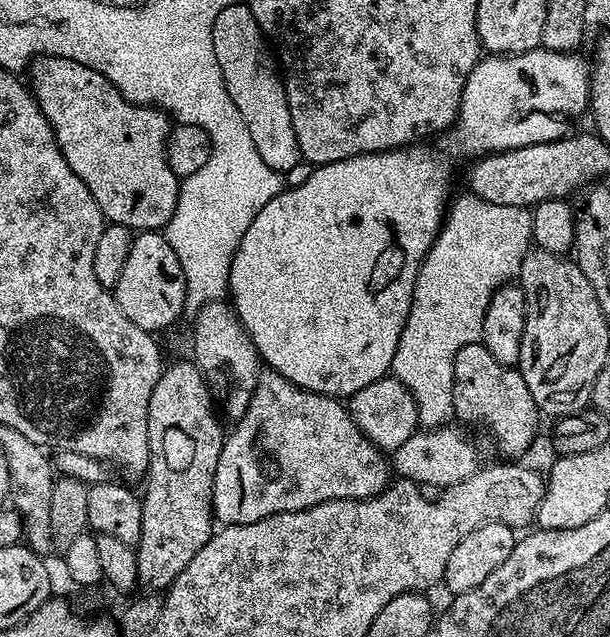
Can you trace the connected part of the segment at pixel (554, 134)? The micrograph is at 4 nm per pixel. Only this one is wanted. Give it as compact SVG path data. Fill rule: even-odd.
M537 49L528 52L520 52L516 55L487 54L485 57L479 58L477 65L472 69L472 73L464 85L464 93L460 101L456 126L452 131L455 141L458 142L459 149L462 151L471 151L471 156L481 157L487 153L511 151L512 149L520 149L524 145L551 143L553 139L563 138L563 136L573 128L570 126L573 125L574 119L580 118L582 114L585 116L590 106L590 73L592 67L587 60L585 63L580 56L581 54L571 53L569 51Z

